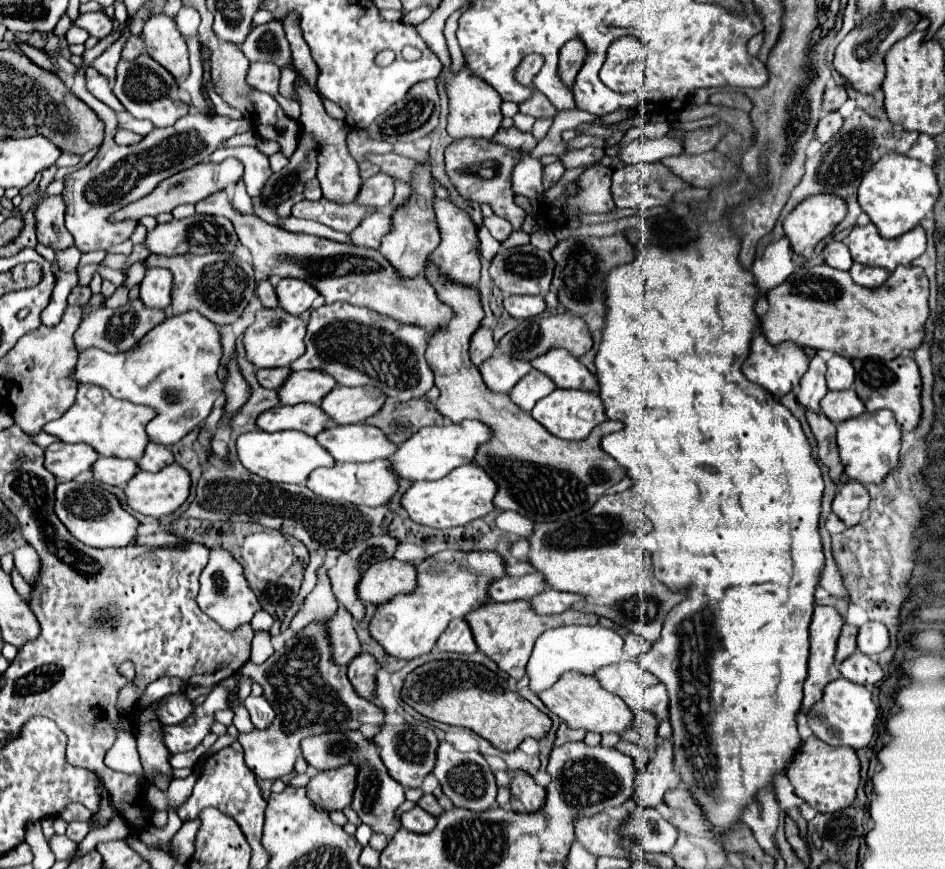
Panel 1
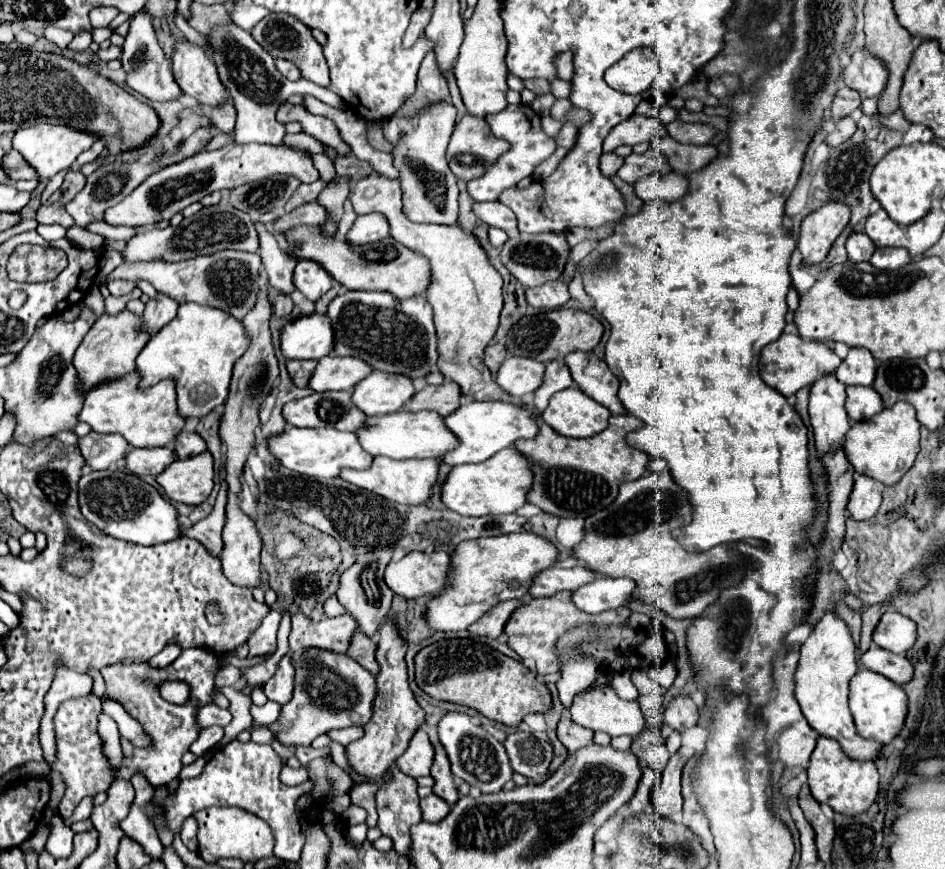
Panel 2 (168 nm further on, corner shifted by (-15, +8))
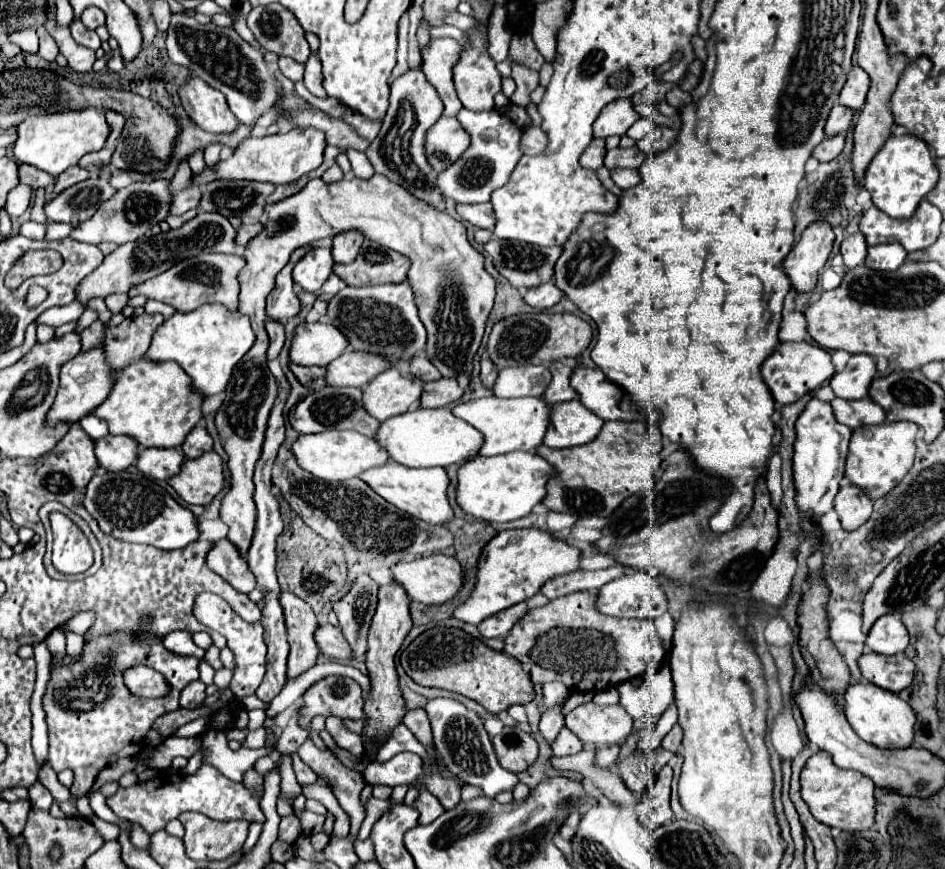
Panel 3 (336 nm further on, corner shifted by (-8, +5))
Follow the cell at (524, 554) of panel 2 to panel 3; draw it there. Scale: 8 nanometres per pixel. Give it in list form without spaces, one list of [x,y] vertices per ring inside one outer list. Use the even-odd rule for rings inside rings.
[[[541,529],[501,531],[483,547],[479,561],[477,561],[477,583],[475,583],[469,599],[453,611],[453,617],[459,621],[465,621],[465,623],[471,623],[471,625],[479,625],[489,615],[495,615],[515,603],[521,603],[521,601],[533,597],[549,579],[577,571],[577,569],[579,569],[579,549],[569,547],[567,543],[563,543],[559,539],[553,539],[547,531],[541,531]]]

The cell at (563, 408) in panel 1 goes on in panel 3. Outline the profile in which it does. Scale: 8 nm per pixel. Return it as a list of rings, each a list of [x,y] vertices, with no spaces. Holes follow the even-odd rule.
[[[579,399],[553,405],[553,423],[545,433],[543,443],[553,449],[577,447],[593,441],[603,427],[603,419],[585,409]]]

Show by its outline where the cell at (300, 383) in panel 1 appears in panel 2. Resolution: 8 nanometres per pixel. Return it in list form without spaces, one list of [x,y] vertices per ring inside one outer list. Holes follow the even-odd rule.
[[[326,356],[318,362],[316,372],[310,380],[310,388],[314,392],[328,390],[352,390],[360,380],[364,380],[372,372],[372,366],[354,356]]]

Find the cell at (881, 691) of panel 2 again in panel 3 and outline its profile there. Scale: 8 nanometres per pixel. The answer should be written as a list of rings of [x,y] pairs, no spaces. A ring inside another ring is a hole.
[[[853,683],[849,691],[845,691],[845,717],[851,723],[853,731],[867,743],[883,749],[897,749],[909,747],[913,739],[913,723],[915,713],[913,709],[899,699],[899,695],[881,689],[873,683]]]

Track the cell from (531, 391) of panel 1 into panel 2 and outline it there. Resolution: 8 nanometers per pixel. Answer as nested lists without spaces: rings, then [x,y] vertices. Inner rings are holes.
[[[552,360],[550,364],[546,364],[546,374],[544,374],[544,384],[534,392],[534,404],[536,408],[542,412],[548,406],[548,400],[552,398],[552,394],[570,388],[574,384],[568,366],[562,360]]]

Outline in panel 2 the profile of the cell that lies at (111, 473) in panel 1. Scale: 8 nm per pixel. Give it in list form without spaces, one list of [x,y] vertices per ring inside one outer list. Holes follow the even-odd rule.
[[[132,448],[126,456],[126,466],[138,476],[158,476],[168,464],[176,460],[172,448]]]

